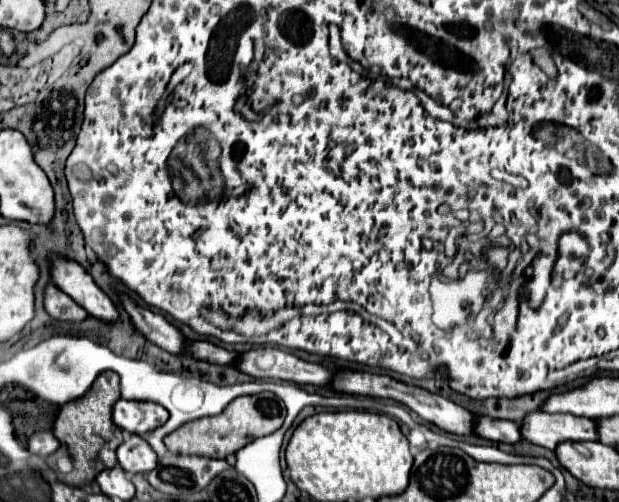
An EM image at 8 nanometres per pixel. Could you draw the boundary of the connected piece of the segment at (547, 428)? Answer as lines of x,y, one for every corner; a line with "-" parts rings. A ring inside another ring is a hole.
531,411
525,415
525,419
521,421
521,437
533,445
541,445
545,449
555,449
557,443
561,441
597,441
597,433
595,433
595,423
587,417
573,417
567,413
543,413
543,411

